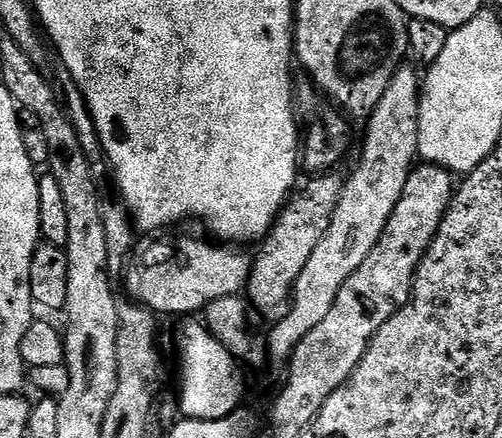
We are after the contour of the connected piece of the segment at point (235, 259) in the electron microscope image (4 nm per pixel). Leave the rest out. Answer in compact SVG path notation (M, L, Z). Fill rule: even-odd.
M149 242L146 246L138 245L136 249L132 251L131 257L128 259L127 265L129 267L125 270L125 290L130 299L136 305L144 306L147 310L152 310L154 315L162 316L161 314L193 314L196 312L204 311L206 306L210 306L212 302L215 300L219 300L220 298L232 298L234 296L240 295L242 293L243 287L245 285L246 280L249 279L249 268L251 265L250 255L247 253L244 254L244 249L237 248L237 250L232 254L232 249L229 248L221 248L225 250L212 250L209 246L200 246L197 242Z

